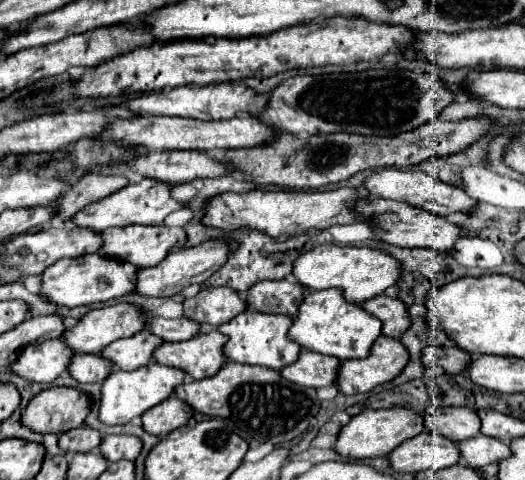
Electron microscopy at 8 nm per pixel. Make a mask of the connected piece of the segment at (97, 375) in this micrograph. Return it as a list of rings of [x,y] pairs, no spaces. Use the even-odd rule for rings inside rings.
[[[74,353],[68,363],[68,373],[78,383],[102,383],[110,371],[112,371],[112,365],[100,355]]]

